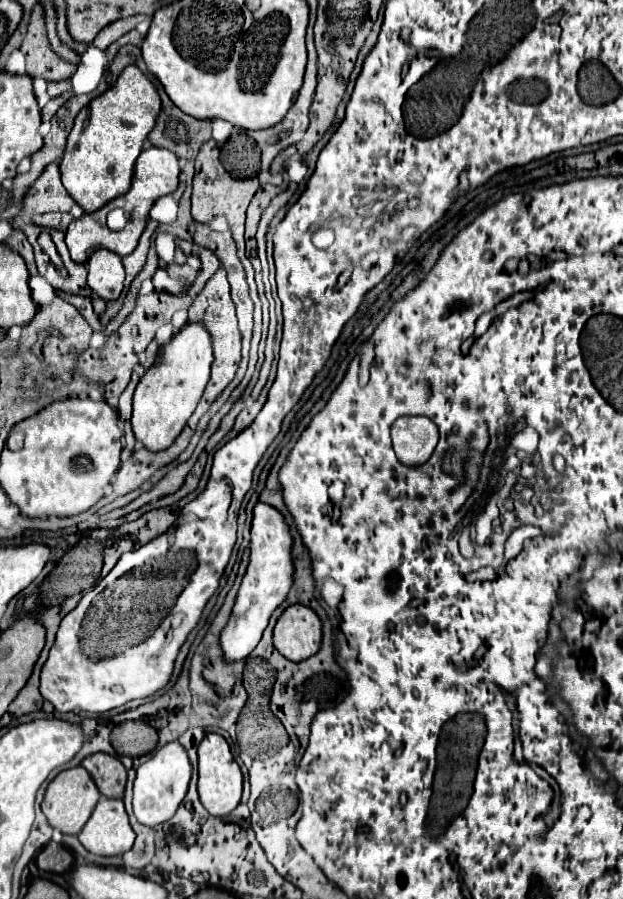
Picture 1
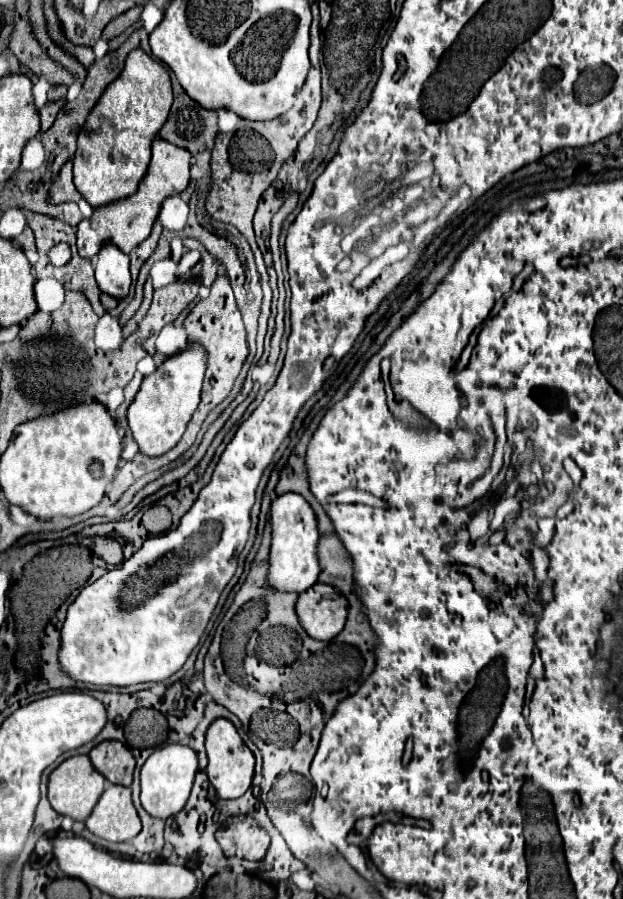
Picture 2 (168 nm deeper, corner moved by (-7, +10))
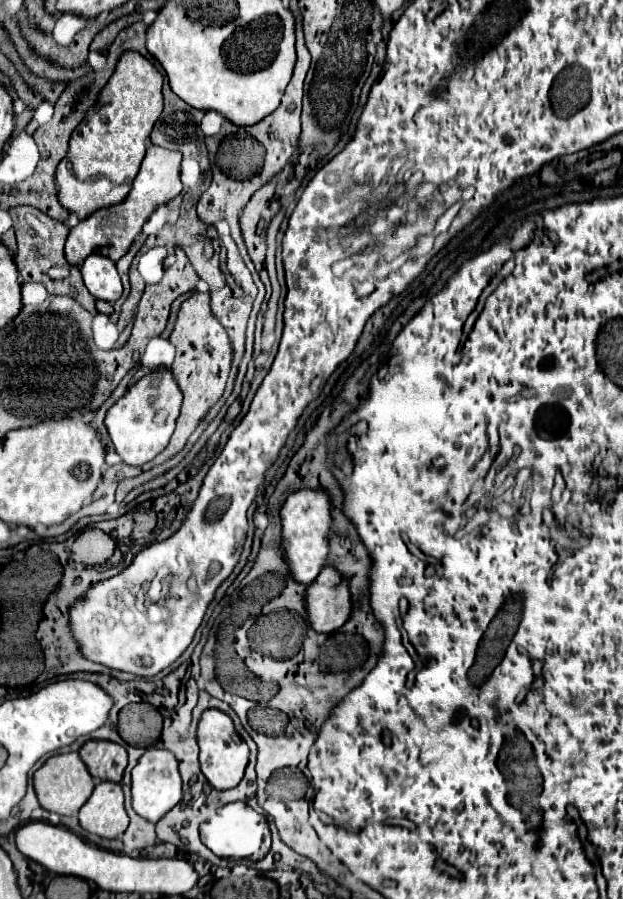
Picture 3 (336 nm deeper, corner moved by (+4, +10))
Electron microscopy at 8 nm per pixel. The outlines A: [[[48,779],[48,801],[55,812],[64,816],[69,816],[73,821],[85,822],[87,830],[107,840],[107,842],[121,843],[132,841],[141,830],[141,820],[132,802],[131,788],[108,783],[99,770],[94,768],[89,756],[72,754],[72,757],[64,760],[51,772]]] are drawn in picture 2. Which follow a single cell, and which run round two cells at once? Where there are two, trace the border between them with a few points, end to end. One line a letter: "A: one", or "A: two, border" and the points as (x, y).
A: two, border (108, 783), (96, 802), (85, 821)

